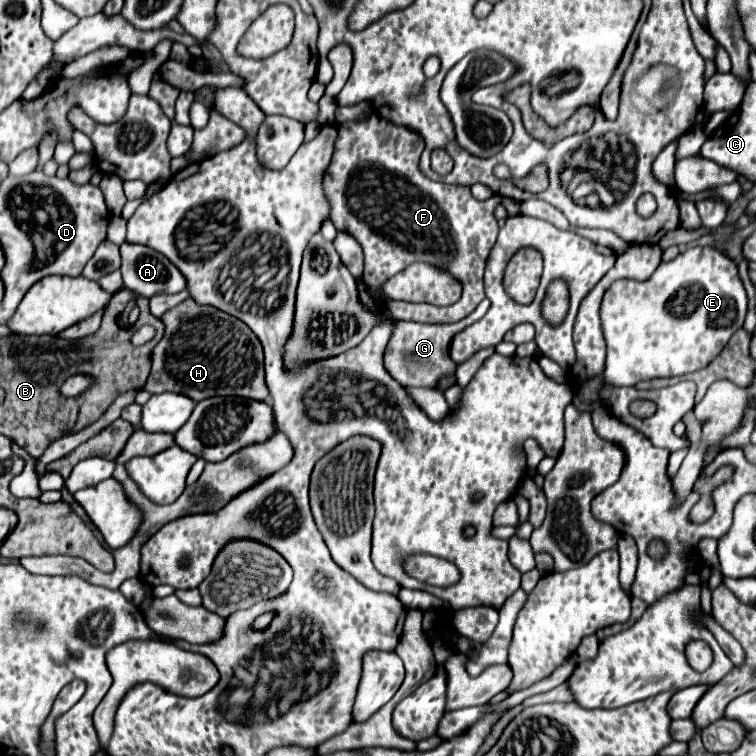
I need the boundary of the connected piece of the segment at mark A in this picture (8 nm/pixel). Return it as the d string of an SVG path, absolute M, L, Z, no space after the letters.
M121 244L121 274L129 290L147 298L155 294L177 294L187 288L187 280L175 264L141 244Z

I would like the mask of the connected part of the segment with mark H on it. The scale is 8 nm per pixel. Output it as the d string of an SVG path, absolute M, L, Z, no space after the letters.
M193 298L165 312L161 320L165 324L165 336L153 350L153 368L145 390L151 394L181 392L195 402L211 396L267 400L263 348L247 324L215 306L201 306Z

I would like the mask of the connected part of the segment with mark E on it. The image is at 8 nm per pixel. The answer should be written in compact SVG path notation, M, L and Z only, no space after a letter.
M695 246L681 252L669 262L661 262L649 280L631 280L623 278L613 282L601 302L601 328L607 342L607 360L603 378L593 378L583 384L583 388L573 396L573 402L583 412L599 406L597 388L601 384L613 386L635 386L641 380L649 378L669 378L683 376L705 368L727 344L727 340L743 328L749 308L749 298L745 286L739 278L737 264L709 246Z

